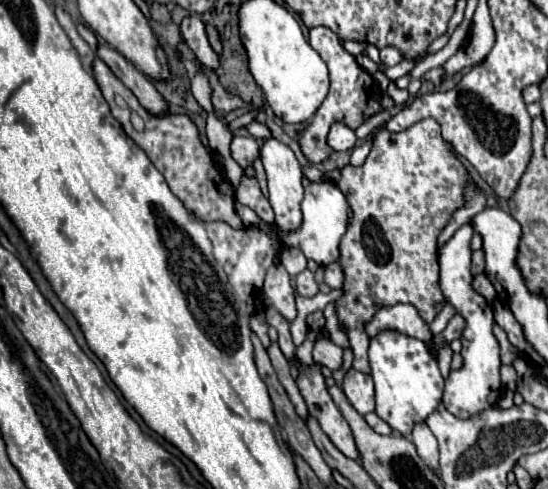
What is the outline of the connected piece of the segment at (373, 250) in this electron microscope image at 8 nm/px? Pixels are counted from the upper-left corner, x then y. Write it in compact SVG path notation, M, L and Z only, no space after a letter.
M423 119L401 133L391 133L385 127L379 129L373 137L373 149L367 155L361 167L343 167L339 189L345 193L353 217L350 218L347 233L341 239L341 267L345 273L343 295L335 301L335 313L339 325L345 327L345 333L355 355L353 369L369 373L367 349L369 337L365 325L373 319L377 309L385 305L411 303L419 311L425 323L431 323L433 317L443 309L443 295L439 289L439 263L437 263L437 237L447 225L451 213L463 203L463 187L471 177L465 167L453 155L451 145L441 139L441 129L435 119Z

